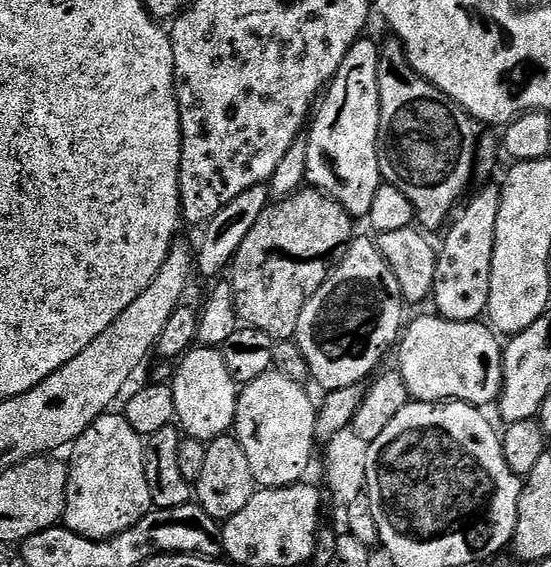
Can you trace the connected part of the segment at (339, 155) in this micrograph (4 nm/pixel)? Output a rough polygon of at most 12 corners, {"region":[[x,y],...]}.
{"region":[[401,39],[347,51],[305,136],[352,218],[383,183],[381,120],[415,72]]}

